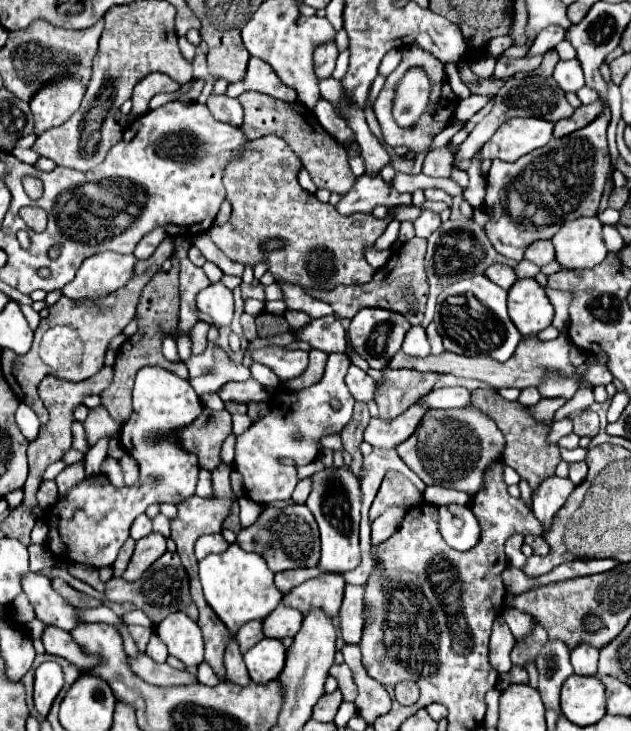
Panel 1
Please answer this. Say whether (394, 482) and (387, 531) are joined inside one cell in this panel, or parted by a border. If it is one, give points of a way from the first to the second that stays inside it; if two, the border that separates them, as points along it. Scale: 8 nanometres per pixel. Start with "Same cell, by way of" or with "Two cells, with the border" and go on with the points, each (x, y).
Two cells, with the border (372, 521), (378, 518), (381, 514), (384, 514), (390, 507), (403, 507), (407, 510)

